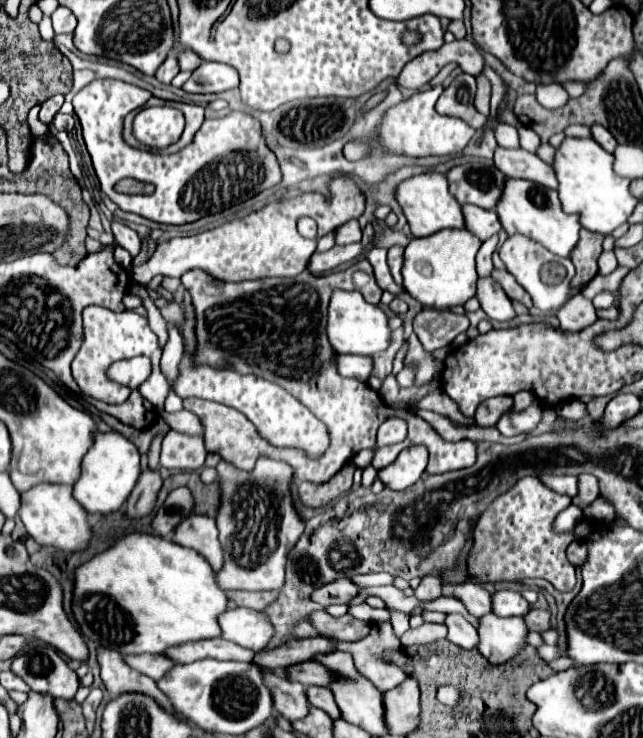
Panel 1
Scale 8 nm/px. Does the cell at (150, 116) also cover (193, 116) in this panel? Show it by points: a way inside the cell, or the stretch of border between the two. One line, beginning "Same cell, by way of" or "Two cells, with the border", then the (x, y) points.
Two cells, with the border (159, 150), (167, 148), (168, 146), (176, 143), (180, 139), (185, 128), (185, 118), (183, 112), (180, 109), (177, 109), (173, 104)

